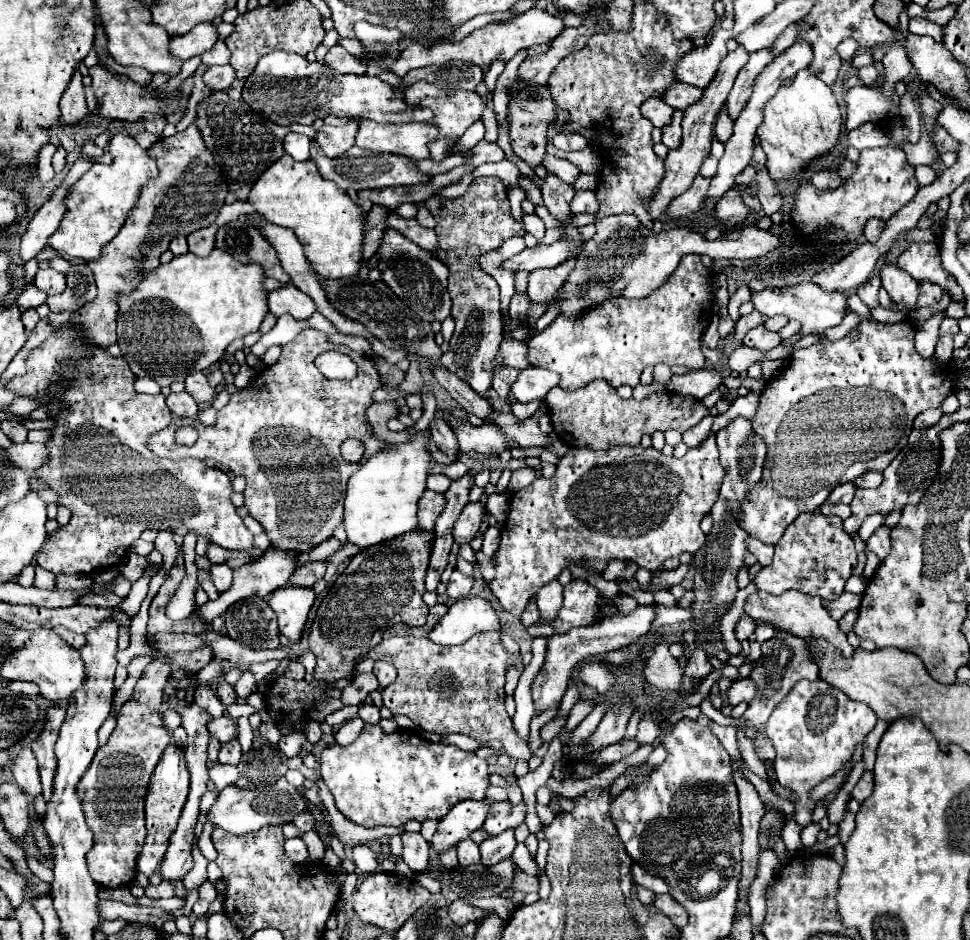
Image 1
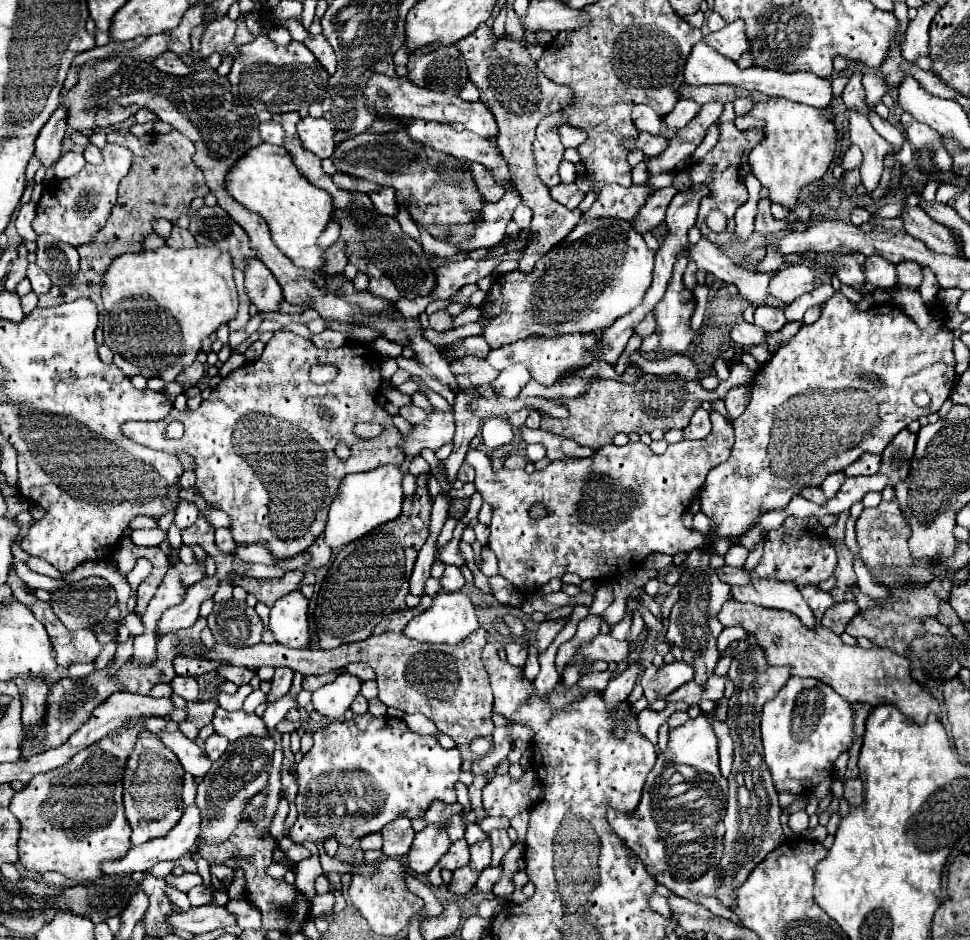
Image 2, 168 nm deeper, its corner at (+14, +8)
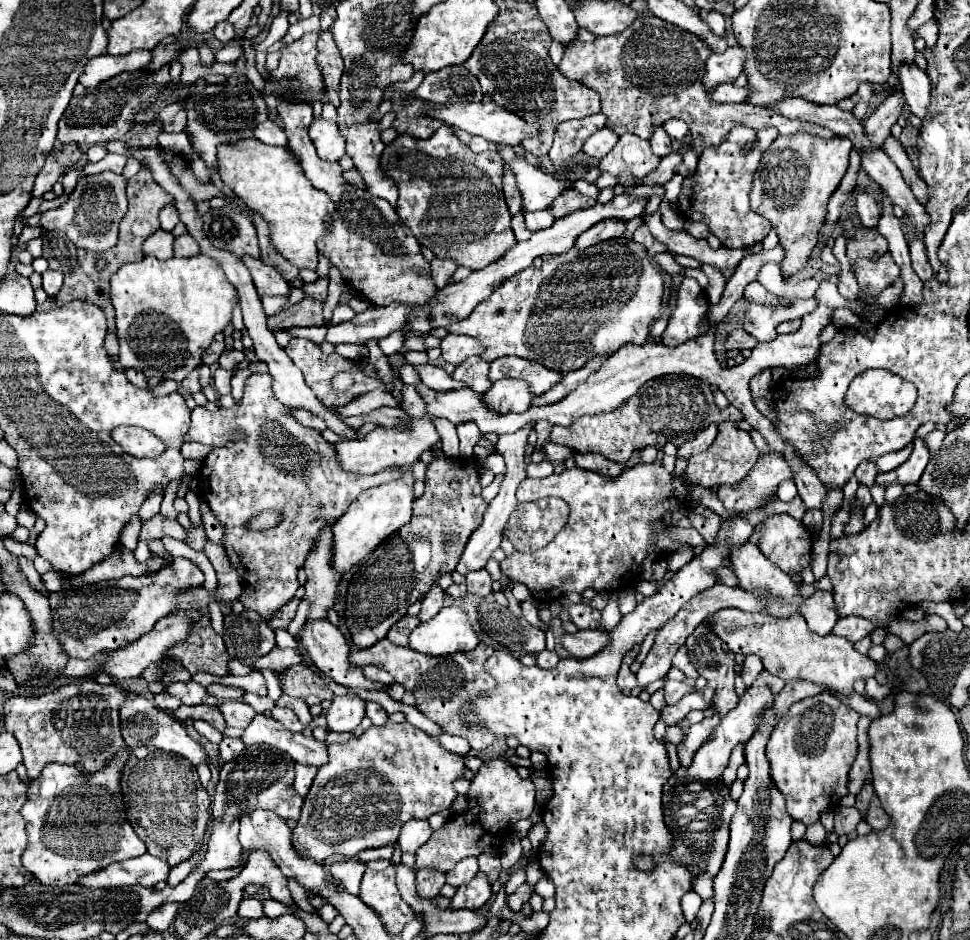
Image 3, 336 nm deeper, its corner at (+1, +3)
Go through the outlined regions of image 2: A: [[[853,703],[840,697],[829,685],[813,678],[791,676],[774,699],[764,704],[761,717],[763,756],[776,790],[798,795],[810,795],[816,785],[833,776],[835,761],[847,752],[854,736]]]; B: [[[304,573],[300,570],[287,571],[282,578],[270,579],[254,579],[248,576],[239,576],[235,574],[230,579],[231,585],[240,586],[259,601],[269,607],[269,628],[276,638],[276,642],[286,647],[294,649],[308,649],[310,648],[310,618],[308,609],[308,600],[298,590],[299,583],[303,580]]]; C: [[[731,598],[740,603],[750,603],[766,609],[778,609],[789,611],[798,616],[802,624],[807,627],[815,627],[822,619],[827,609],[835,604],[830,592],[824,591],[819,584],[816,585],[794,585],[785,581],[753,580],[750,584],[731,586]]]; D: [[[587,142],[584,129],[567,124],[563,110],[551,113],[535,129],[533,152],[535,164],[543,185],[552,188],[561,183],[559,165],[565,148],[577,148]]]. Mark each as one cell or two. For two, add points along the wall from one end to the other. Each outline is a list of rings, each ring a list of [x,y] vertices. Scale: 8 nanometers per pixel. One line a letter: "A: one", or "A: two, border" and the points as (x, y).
A: one
B: two, border (297, 589), (284, 594), (270, 608)
C: two, border (797, 586), (797, 590), (817, 622)
D: two, border (567, 124), (564, 124), (558, 130), (559, 139), (565, 147)

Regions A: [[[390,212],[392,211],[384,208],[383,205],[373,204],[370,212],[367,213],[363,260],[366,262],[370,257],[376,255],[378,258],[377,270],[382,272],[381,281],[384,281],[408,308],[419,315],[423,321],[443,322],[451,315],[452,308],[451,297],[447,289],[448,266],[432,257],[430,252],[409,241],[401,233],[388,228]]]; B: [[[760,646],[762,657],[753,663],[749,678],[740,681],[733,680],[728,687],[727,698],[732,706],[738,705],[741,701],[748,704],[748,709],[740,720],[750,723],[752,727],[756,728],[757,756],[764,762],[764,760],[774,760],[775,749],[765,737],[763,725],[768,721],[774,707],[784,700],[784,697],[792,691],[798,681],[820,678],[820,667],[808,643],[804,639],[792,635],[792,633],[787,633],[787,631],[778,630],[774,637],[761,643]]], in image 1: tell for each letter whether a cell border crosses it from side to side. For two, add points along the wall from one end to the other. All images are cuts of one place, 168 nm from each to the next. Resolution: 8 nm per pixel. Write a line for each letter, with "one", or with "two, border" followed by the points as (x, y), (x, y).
A: two, border (388, 229), (383, 233), (375, 254)
B: two, border (748, 678), (755, 684), (756, 688), (755, 696), (749, 704)

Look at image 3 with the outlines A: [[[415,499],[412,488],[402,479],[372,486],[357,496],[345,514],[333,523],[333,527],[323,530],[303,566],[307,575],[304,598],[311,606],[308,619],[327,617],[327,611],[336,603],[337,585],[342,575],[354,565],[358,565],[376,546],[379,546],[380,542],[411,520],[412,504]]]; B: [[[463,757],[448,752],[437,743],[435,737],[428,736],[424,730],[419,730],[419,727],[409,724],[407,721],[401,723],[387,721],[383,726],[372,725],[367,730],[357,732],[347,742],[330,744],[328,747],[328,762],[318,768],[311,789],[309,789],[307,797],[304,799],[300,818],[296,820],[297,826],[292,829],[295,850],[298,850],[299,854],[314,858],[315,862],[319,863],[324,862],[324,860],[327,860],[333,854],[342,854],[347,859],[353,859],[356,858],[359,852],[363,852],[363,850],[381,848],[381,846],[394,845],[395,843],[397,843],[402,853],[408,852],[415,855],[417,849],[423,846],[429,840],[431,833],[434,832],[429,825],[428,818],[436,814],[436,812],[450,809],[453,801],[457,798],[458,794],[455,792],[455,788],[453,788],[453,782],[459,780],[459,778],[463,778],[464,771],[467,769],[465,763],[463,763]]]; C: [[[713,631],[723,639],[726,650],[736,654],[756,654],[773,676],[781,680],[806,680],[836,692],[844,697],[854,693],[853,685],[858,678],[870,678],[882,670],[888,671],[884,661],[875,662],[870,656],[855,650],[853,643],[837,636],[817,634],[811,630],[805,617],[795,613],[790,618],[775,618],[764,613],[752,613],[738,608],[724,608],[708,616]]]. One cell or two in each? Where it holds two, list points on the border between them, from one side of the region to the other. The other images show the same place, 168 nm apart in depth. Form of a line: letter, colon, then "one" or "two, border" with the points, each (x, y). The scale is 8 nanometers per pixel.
A: two, border (332, 527), (332, 564), (342, 574)
B: two, border (427, 819), (413, 818), (407, 821), (400, 828), (396, 839), (397, 842)
C: one

